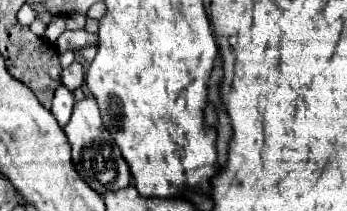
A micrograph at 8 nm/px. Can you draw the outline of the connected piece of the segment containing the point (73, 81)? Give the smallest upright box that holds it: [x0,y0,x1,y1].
[62,63,84,91]

